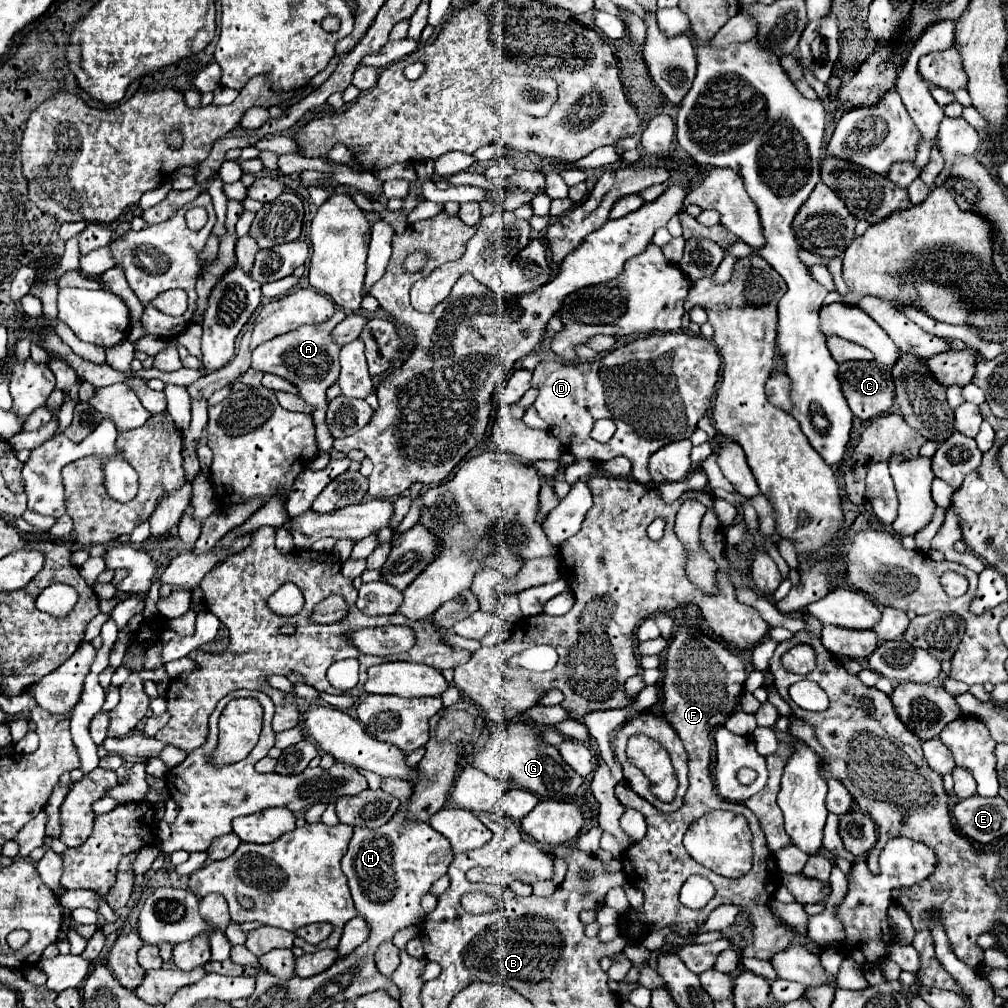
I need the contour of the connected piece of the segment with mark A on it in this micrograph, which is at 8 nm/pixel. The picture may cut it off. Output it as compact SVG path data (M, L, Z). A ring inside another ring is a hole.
M338 308L336 314L328 322L318 324L318 326L302 326L298 330L292 330L290 334L284 334L284 336L278 336L278 338L272 338L272 340L260 344L252 352L252 368L254 370L282 376L300 388L302 400L312 406L318 448L326 450L326 452L330 452L332 442L334 442L334 438L328 432L328 426L324 422L324 414L326 414L326 406L328 406L326 390L336 382L336 378L340 374L340 364L338 364L340 346L330 342L330 328L334 328L338 322L342 322L344 316L346 316L346 312L342 308Z

